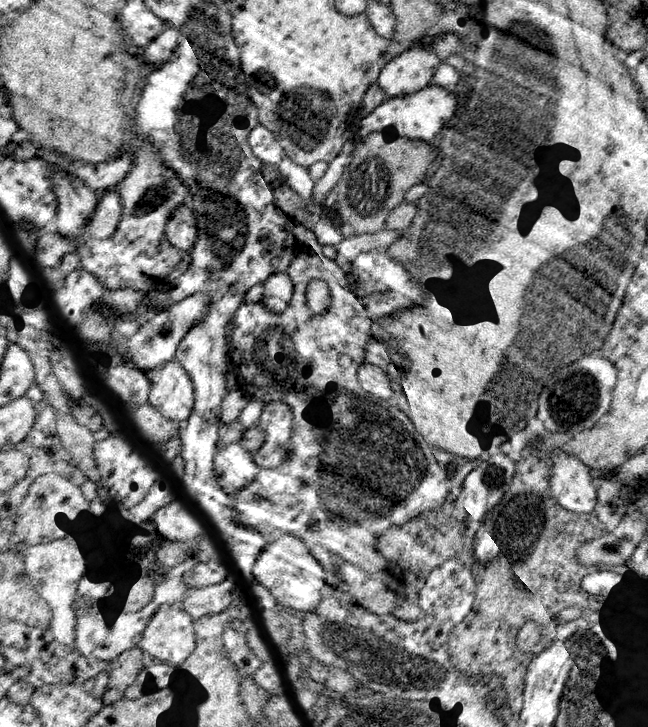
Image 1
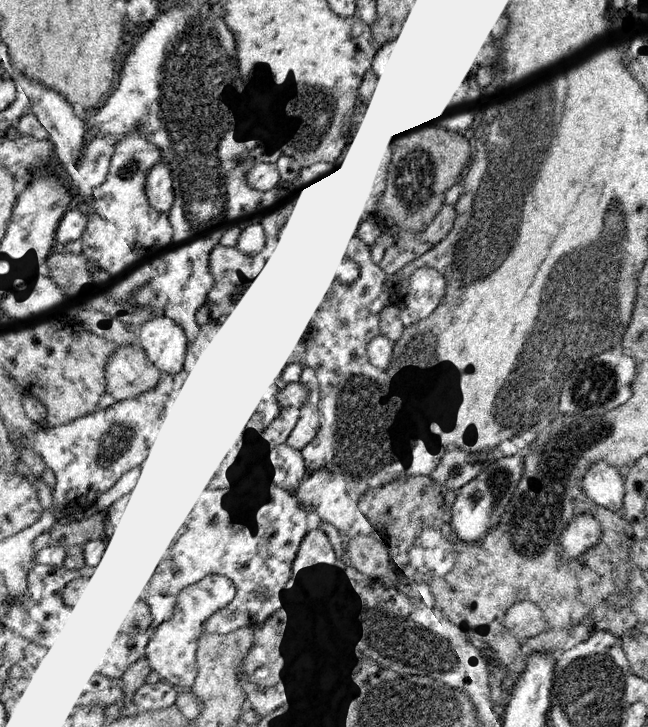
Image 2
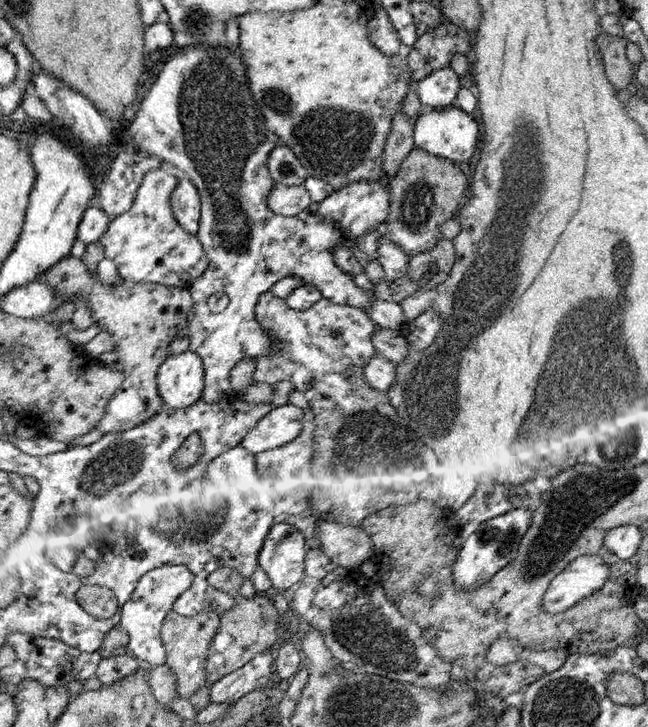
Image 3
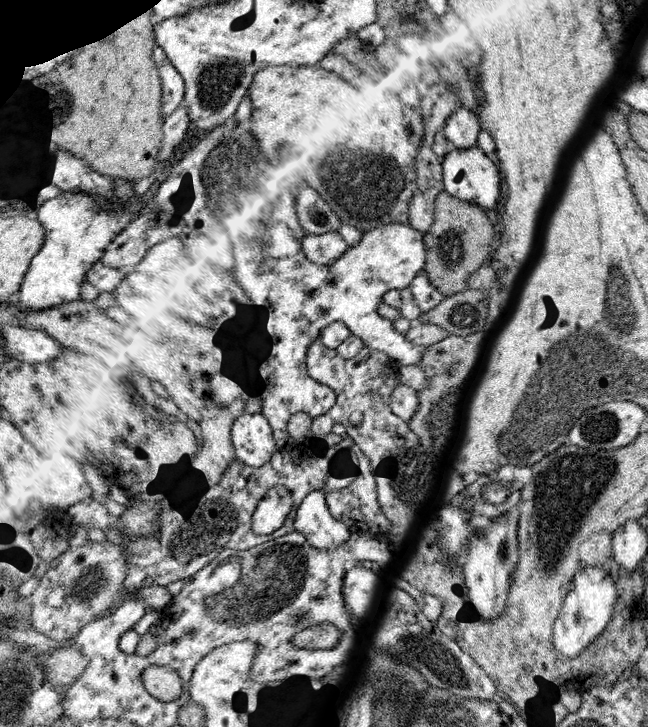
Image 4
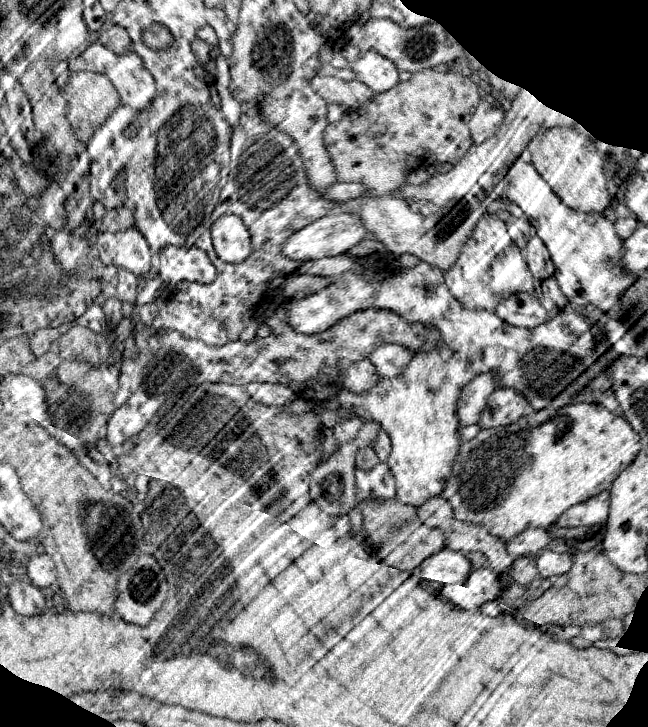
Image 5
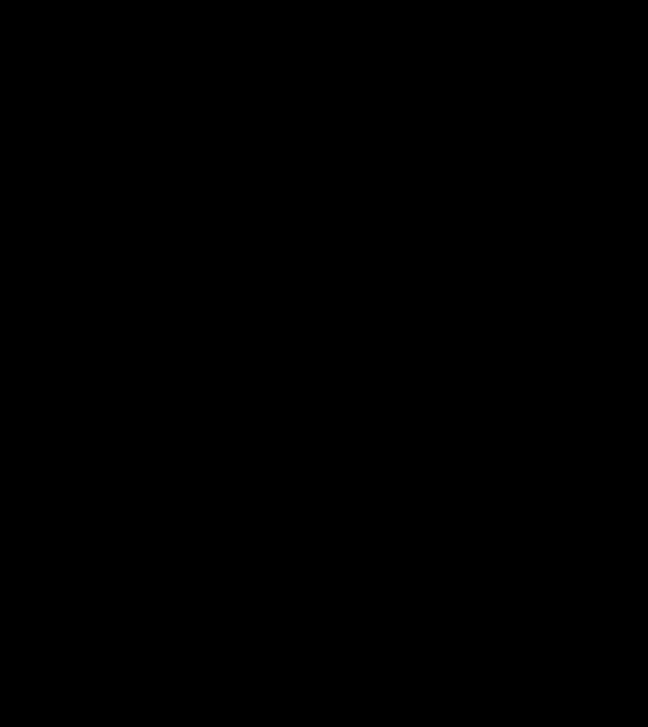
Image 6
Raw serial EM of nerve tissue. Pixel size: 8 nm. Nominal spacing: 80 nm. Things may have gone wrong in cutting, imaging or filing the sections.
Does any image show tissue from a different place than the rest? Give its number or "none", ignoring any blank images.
none

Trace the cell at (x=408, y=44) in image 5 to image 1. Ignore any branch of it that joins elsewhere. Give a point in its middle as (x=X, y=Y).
(x=18, y=375)

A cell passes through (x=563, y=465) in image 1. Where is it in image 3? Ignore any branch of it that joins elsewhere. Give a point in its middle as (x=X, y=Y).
(x=624, y=542)

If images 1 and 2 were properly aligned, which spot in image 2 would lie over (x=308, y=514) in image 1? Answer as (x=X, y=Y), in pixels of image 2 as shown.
(x=335, y=504)

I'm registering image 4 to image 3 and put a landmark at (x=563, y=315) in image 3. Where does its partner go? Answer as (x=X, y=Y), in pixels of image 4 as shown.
(x=559, y=330)

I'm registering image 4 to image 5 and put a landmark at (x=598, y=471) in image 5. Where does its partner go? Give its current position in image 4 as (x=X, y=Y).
(x=306, y=89)

